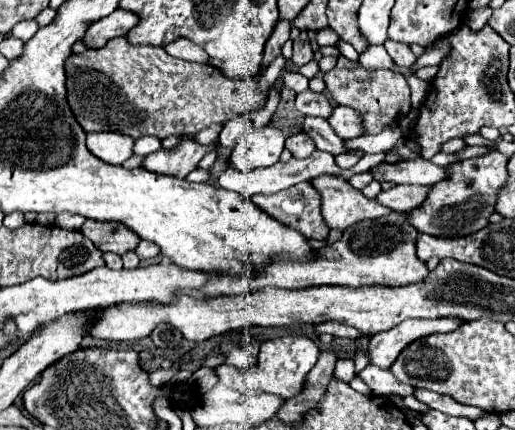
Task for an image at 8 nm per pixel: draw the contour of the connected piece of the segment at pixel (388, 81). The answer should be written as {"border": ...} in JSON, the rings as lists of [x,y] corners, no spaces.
{"border":[[[340,55],[338,65],[324,75],[324,83],[338,105],[348,105],[362,115],[366,133],[380,133],[384,127],[398,125],[410,111],[410,89],[406,77],[392,73],[390,69],[364,69],[360,63],[352,63]]]}

